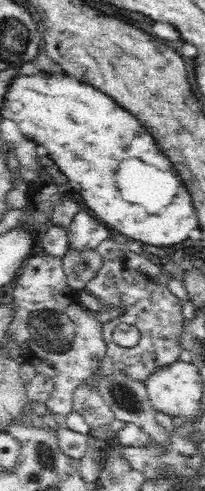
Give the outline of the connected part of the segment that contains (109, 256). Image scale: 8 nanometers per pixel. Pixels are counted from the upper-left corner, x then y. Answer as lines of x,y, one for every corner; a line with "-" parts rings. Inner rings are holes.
106,239
98,245
95,252
98,252
102,264
94,272
94,276
83,284
83,292
95,300
100,310
120,314
102,324
101,337
105,342
106,352
100,368
83,382
83,388
98,389
104,378
114,374
125,374
130,380
143,383
156,365
175,361
184,349
182,338
187,328
182,309
184,302
168,288
170,274
148,258
134,254
126,244
-
120,323
133,324
139,330
139,341
134,346
122,346
114,341
114,328

